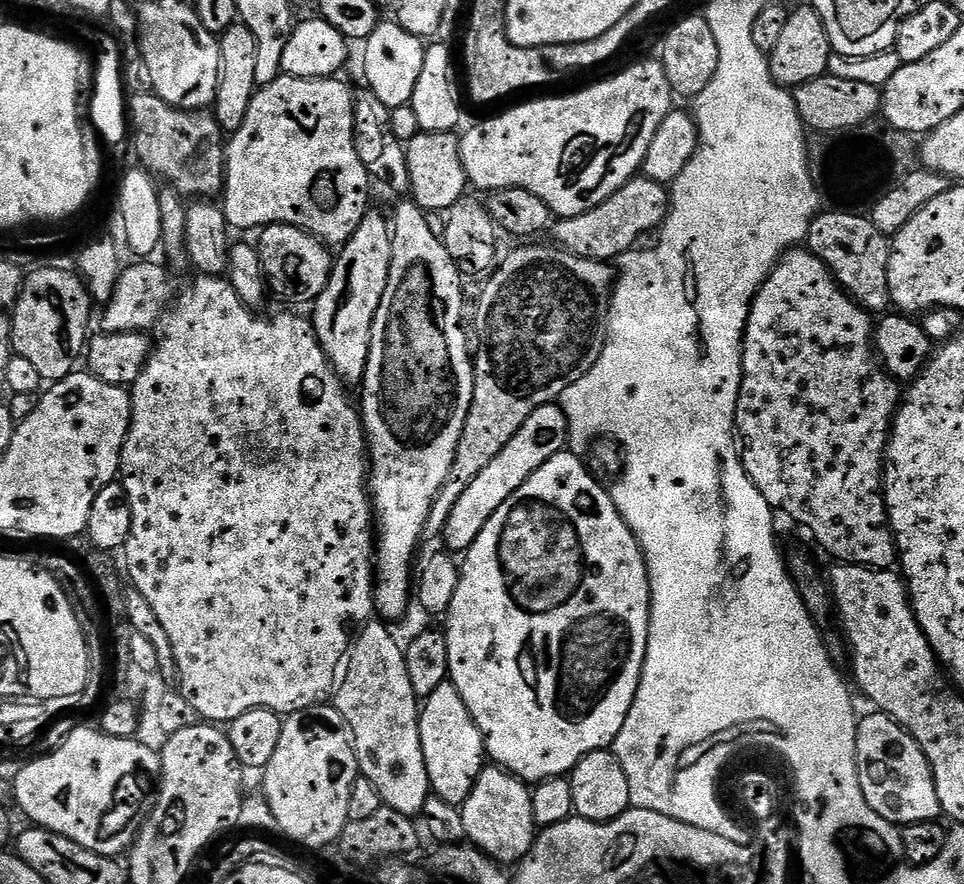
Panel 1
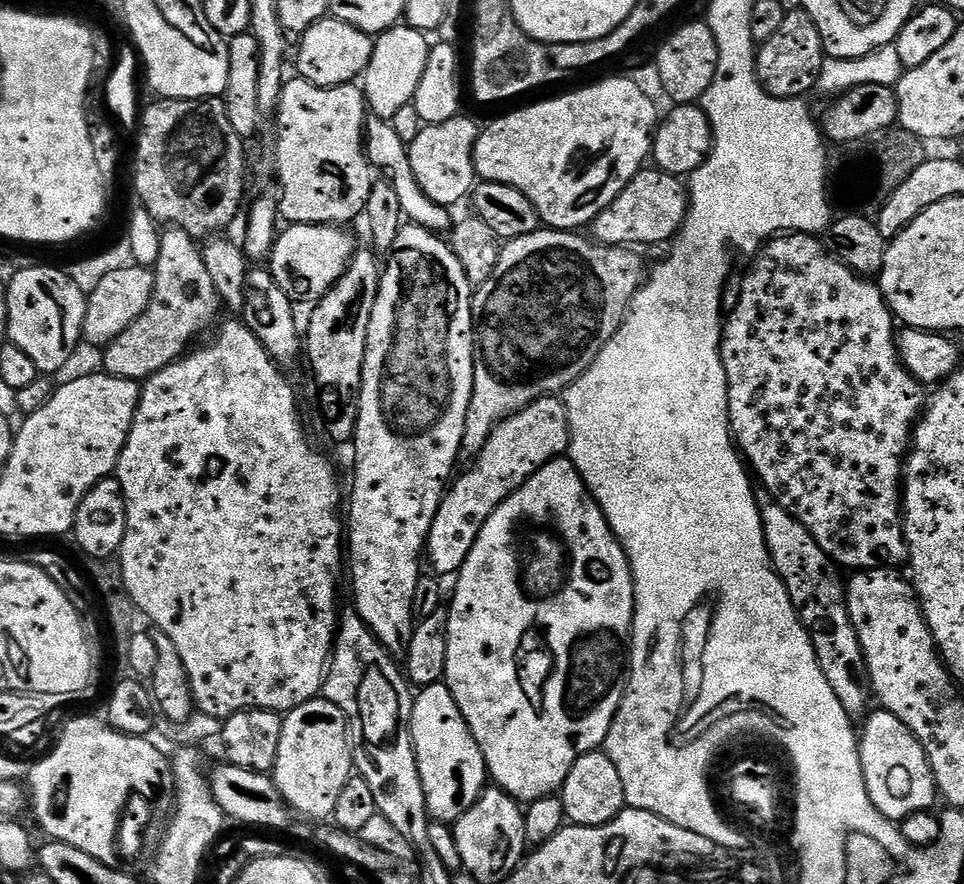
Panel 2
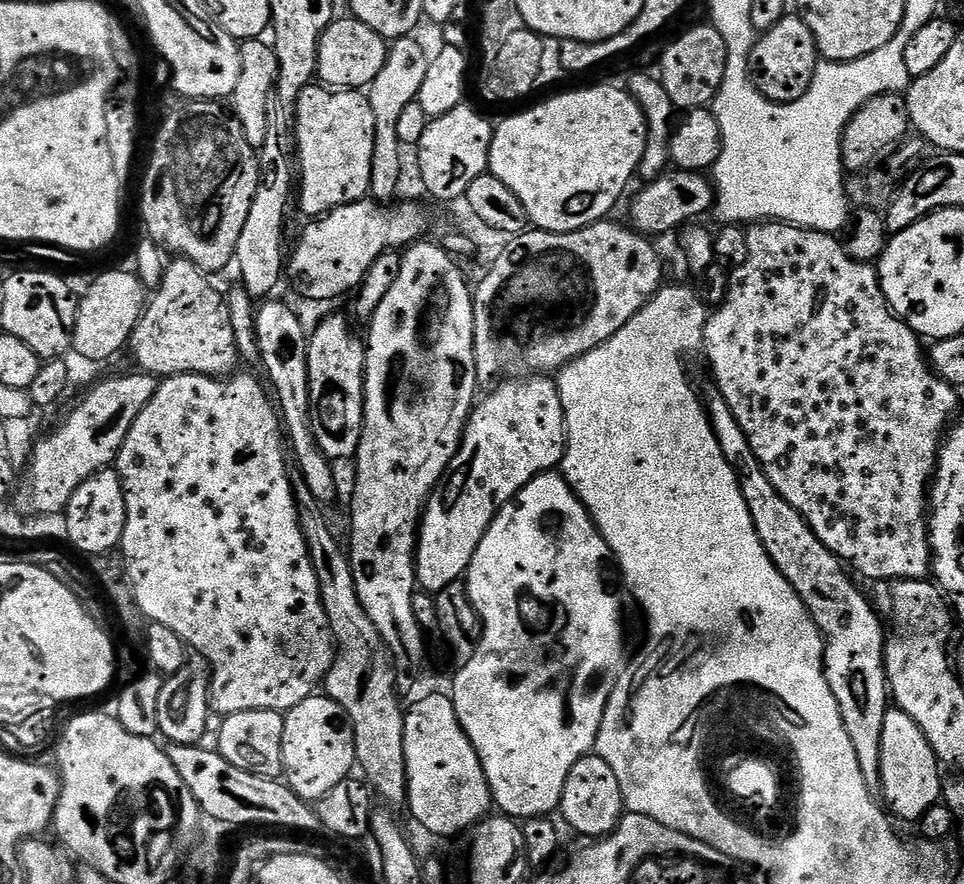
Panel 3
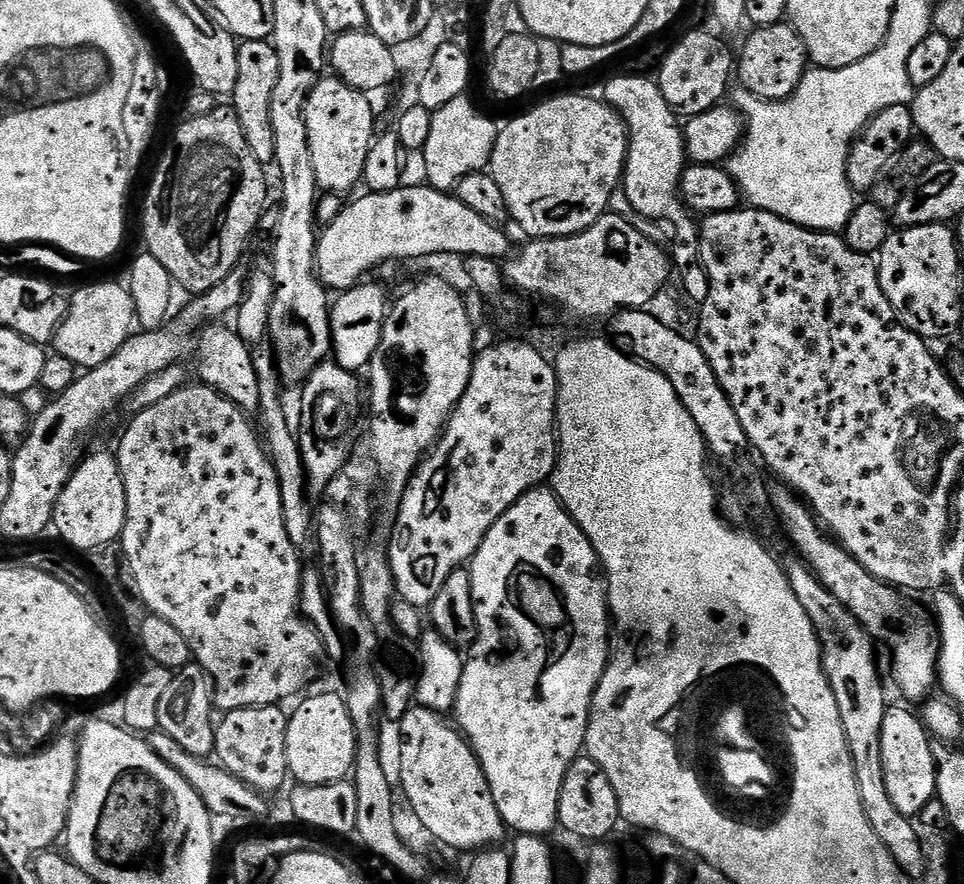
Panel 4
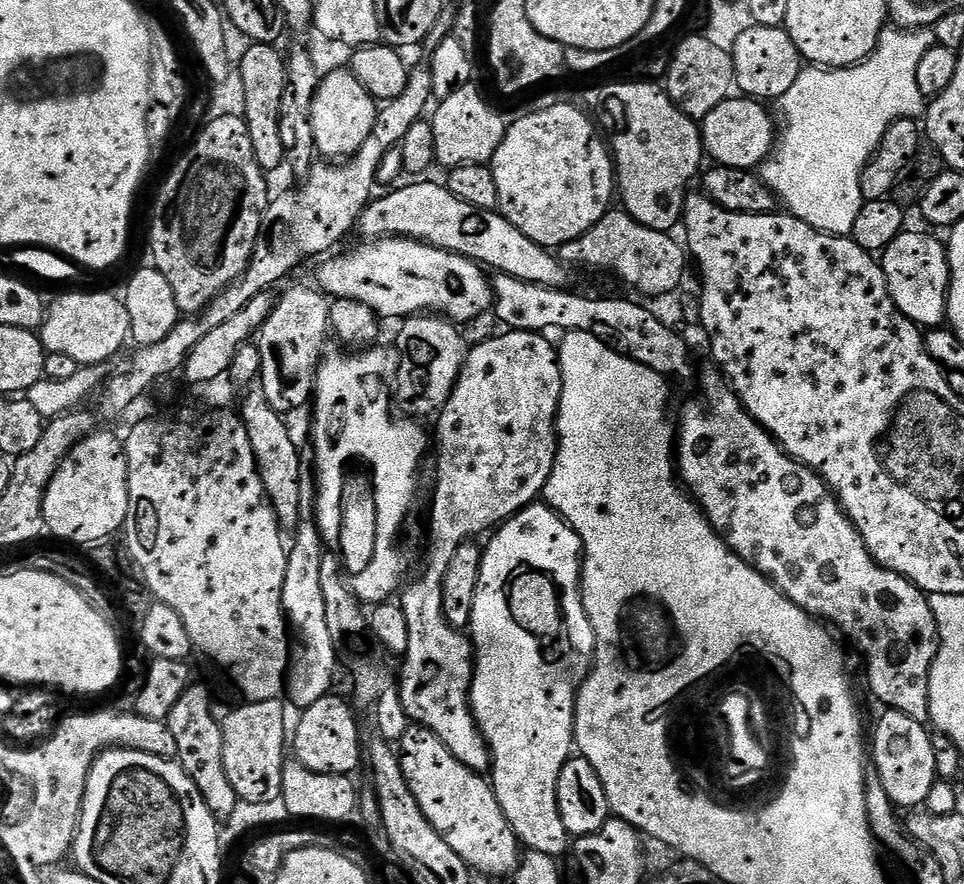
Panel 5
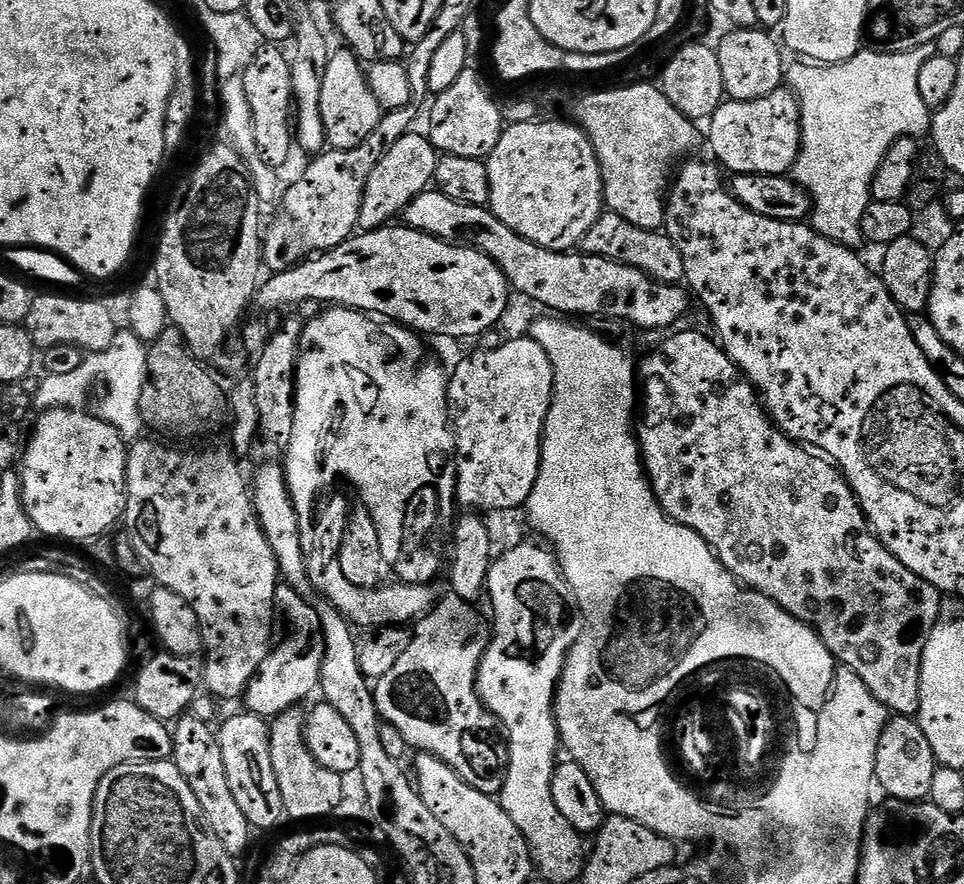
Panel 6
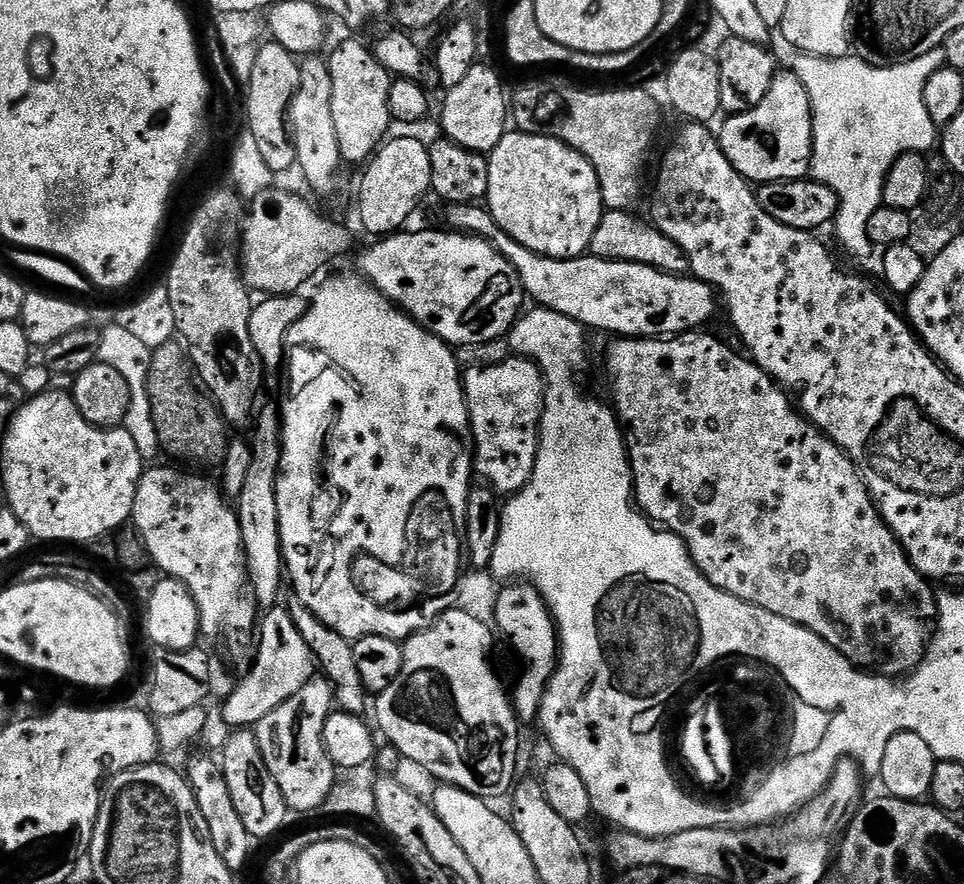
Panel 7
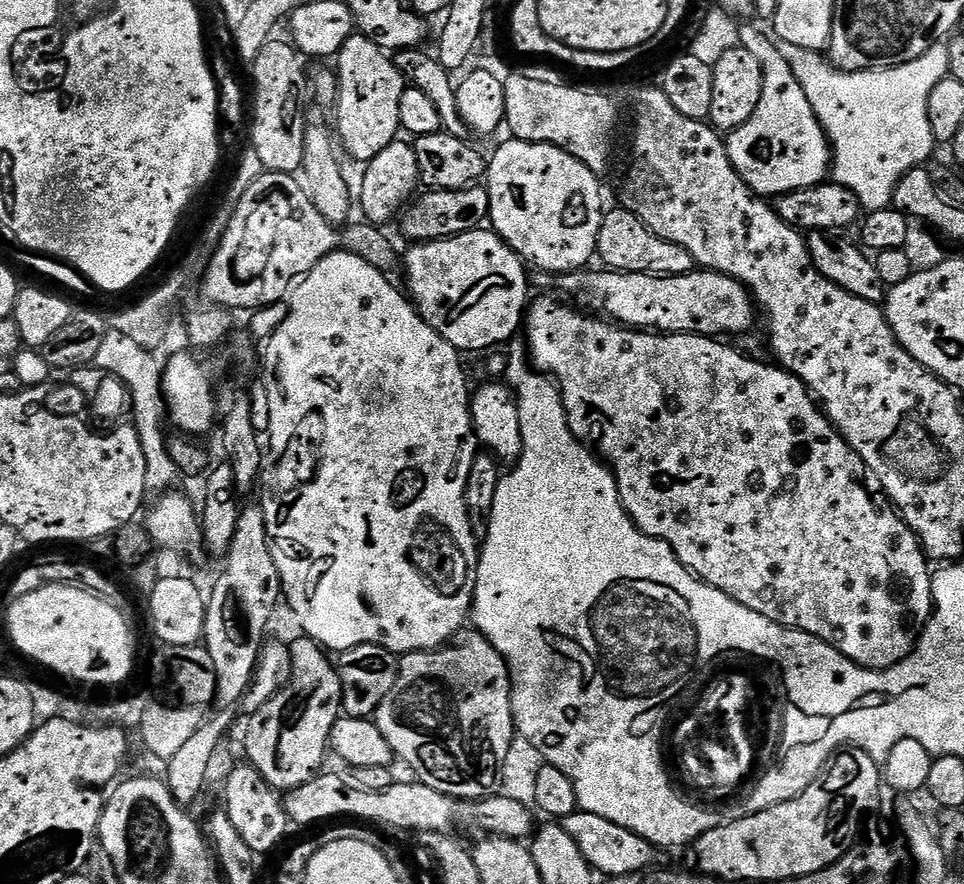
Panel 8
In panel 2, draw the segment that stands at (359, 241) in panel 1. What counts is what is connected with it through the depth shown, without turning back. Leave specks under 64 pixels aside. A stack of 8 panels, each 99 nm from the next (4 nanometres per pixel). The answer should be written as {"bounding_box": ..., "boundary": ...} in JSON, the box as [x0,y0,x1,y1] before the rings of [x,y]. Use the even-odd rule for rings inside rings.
{"bounding_box":[306,250,382,441],"boundary":[[[364,250],[357,251],[355,257],[350,262],[350,266],[342,274],[340,281],[335,284],[330,291],[318,301],[318,303],[311,309],[312,317],[308,320],[308,328],[306,324],[306,360],[312,363],[312,372],[316,375],[316,384],[320,387],[320,412],[324,415],[324,428],[328,431],[328,436],[332,440],[348,440],[351,441],[356,435],[356,419],[360,413],[360,405],[358,403],[358,397],[360,395],[360,379],[362,378],[362,366],[364,365],[364,355],[366,354],[366,334],[370,330],[370,314],[374,310],[374,302],[376,301],[376,295],[380,289],[380,278],[382,275],[382,264],[378,261],[377,253],[375,251],[369,250],[369,252],[364,252]]]}

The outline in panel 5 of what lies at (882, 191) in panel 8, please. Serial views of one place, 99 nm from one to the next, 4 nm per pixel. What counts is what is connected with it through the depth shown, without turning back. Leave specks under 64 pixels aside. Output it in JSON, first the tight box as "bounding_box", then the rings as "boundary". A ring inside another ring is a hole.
{"bounding_box":[758,26,937,237],"boundary":[[[899,26],[885,27],[880,33],[880,41],[876,44],[876,48],[872,51],[872,55],[867,56],[861,64],[854,64],[851,68],[821,68],[819,66],[805,67],[798,74],[798,79],[794,81],[794,86],[790,86],[790,90],[786,90],[786,94],[778,101],[778,108],[784,115],[784,121],[781,119],[778,124],[778,135],[776,143],[772,145],[772,153],[769,154],[767,160],[760,165],[758,175],[764,180],[768,189],[776,196],[777,201],[781,205],[784,204],[791,215],[796,216],[802,222],[806,222],[812,228],[817,228],[819,232],[829,232],[832,236],[851,237],[854,230],[854,222],[858,219],[858,210],[862,207],[865,200],[862,198],[862,186],[860,179],[862,178],[862,170],[868,165],[868,159],[876,153],[877,146],[882,142],[882,134],[886,134],[886,130],[895,120],[916,120],[923,117],[926,112],[926,98],[922,94],[922,90],[918,90],[918,62],[922,62],[922,54],[926,54],[926,50],[935,48],[937,45],[935,34],[932,28],[901,28]]]}

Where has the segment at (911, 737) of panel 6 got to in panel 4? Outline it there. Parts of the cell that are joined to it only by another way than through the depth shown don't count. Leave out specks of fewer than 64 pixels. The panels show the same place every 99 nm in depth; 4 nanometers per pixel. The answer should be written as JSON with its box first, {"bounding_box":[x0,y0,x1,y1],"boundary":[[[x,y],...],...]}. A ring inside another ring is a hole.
{"bounding_box":[882,707,936,818],"boundary":[[[889,707],[882,722],[882,770],[886,774],[886,790],[890,790],[890,798],[894,806],[902,810],[909,818],[919,817],[922,806],[933,800],[936,794],[936,763],[932,757],[932,740],[921,717],[916,716],[908,708]]]}

